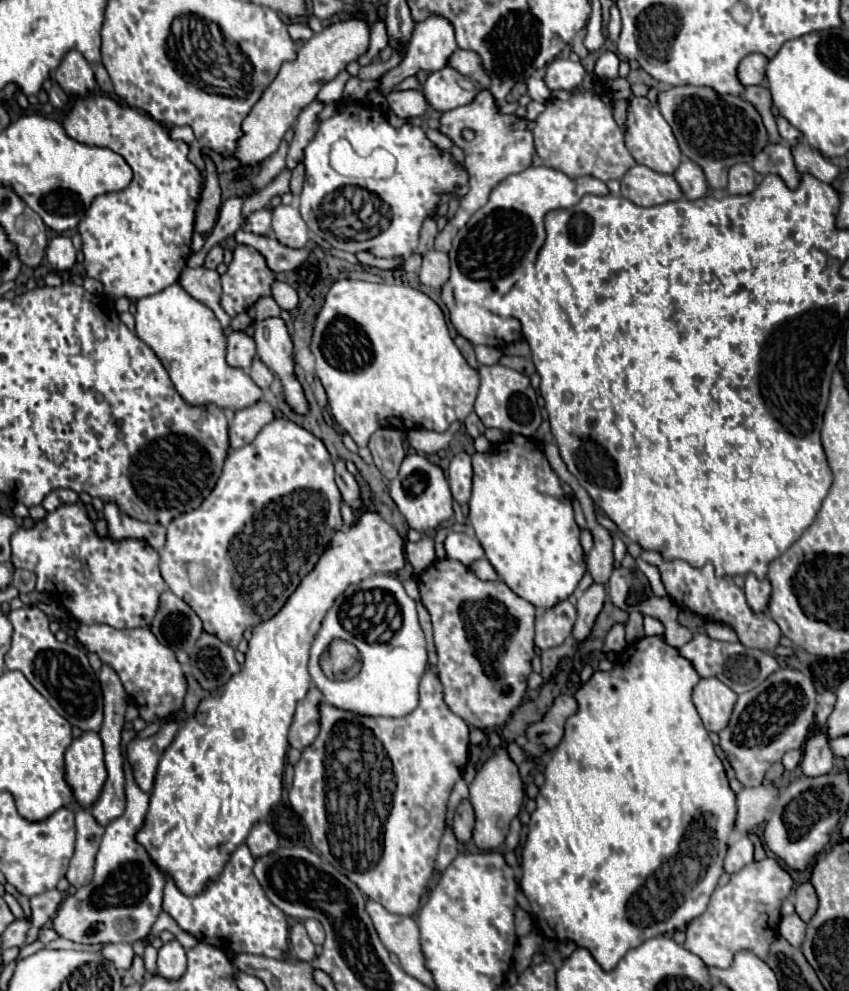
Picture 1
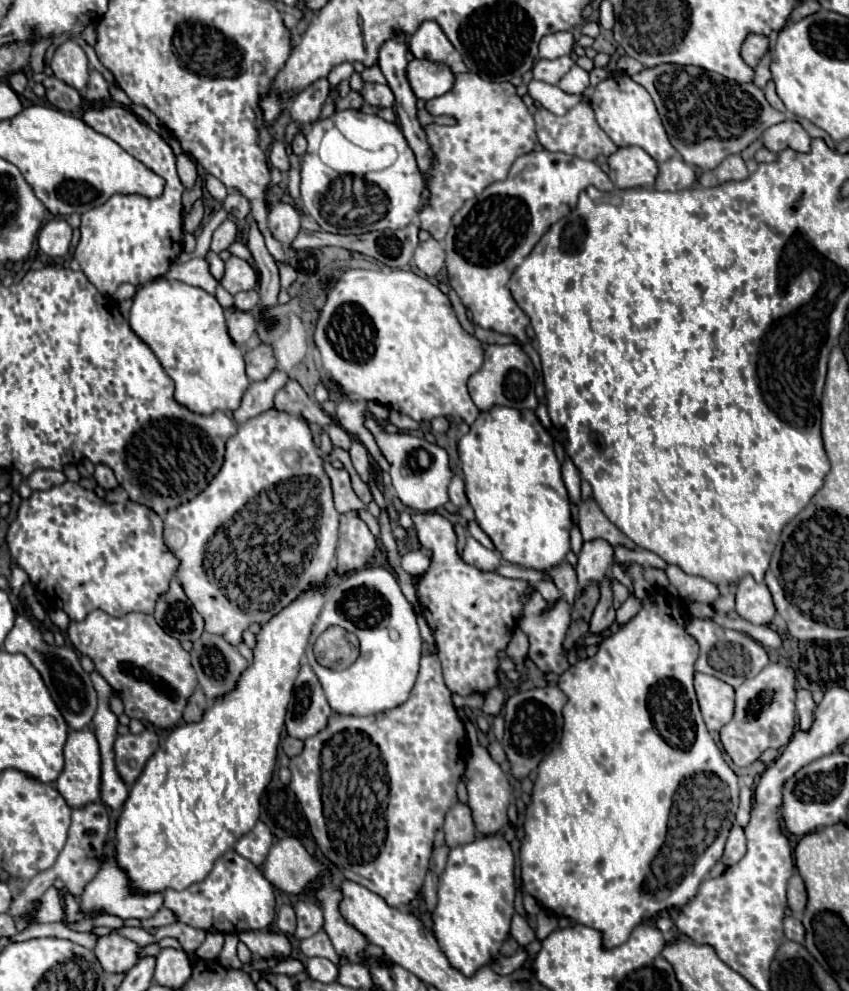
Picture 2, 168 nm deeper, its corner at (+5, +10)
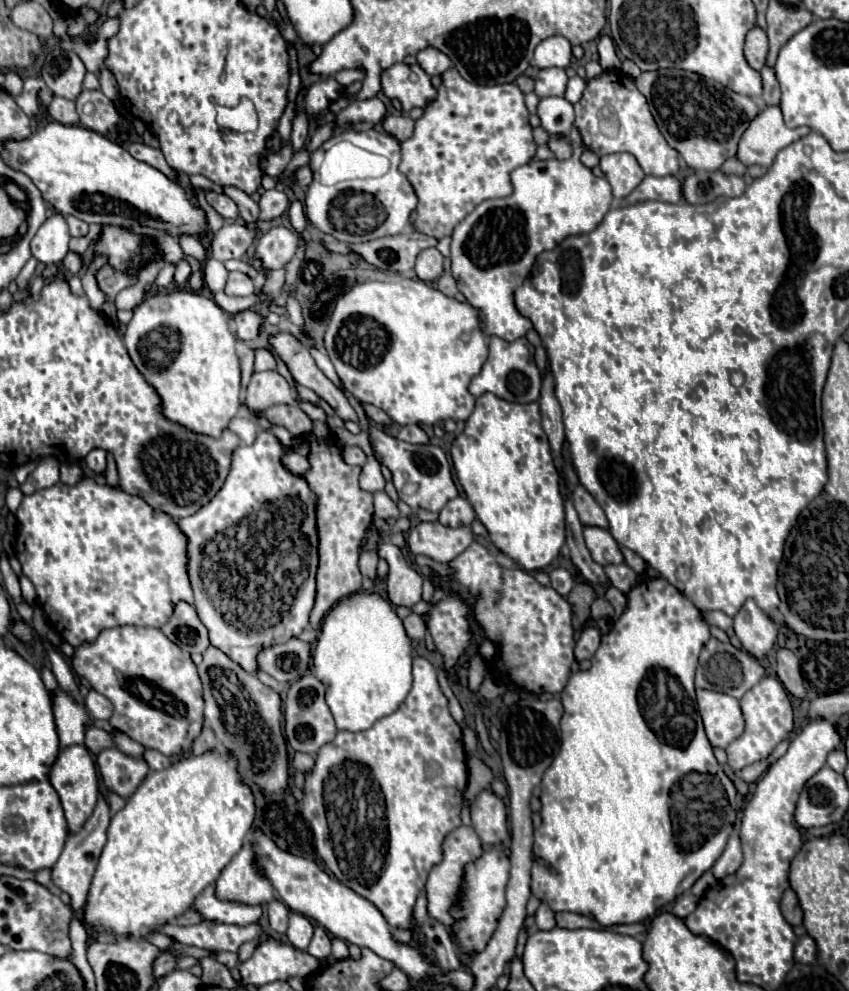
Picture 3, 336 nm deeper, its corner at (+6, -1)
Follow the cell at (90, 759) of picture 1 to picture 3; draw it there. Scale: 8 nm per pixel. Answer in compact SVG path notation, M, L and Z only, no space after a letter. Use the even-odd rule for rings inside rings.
M72 745L72 747L62 749L56 763L52 765L50 783L52 783L52 787L56 789L56 793L62 801L70 833L76 833L84 825L88 815L92 815L92 811L96 807L96 799L100 795L96 765L94 765L94 759L92 759L90 751L84 745Z

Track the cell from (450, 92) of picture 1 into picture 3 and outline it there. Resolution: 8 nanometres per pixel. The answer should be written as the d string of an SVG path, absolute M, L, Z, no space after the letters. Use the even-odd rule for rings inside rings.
M396 63L382 73L382 91L390 99L398 99L404 111L426 107L436 97L436 87L420 65Z

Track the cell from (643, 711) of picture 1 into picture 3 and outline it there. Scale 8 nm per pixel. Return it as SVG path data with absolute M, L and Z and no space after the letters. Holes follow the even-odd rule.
M662 577L642 579L628 593L628 605L622 617L612 625L612 631L608 635L602 635L602 643L596 655L592 657L592 667L588 671L576 671L570 675L562 691L562 705L564 705L564 717L560 721L562 747L556 759L552 761L552 765L548 767L546 775L542 777L542 785L540 785L542 825L534 833L534 855L538 859L532 865L532 883L530 883L532 895L538 897L542 903L546 903L554 913L570 911L570 913L586 915L598 921L602 927L648 921L652 919L654 911L662 909L664 905L680 897L684 891L688 891L706 871L712 869L716 859L722 855L736 819L736 809L734 809L736 789L712 753L712 745L706 739L694 699L694 671L698 665L698 655L702 651L702 645L708 639L710 639L708 623L704 621L702 611L696 609L692 601L688 601L674 585L670 585Z

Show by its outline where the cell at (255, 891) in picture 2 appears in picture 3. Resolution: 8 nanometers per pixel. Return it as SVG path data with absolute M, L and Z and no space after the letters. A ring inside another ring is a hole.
M208 885L196 899L192 909L200 915L202 921L214 921L224 925L246 927L258 923L262 917L260 905L246 905L236 901L222 901L216 897L216 885Z

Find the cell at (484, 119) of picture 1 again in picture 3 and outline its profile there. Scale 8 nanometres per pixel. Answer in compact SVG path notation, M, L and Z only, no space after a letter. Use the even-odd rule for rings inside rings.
M452 67L442 75L442 85L436 99L424 109L424 115L416 121L414 135L402 141L402 163L400 171L412 183L418 195L418 209L414 229L428 237L448 237L452 229L482 201L508 197L512 193L510 173L526 165L536 153L536 143L532 139L532 127L528 123L528 109L524 105L522 91L514 85L476 85L460 77Z

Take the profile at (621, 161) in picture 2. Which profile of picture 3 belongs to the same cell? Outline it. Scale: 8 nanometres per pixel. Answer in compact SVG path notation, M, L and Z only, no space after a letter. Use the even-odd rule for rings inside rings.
M628 153L602 155L600 169L604 171L608 183L612 185L612 195L616 199L628 197L644 179L644 171L640 163L636 163L636 157Z

